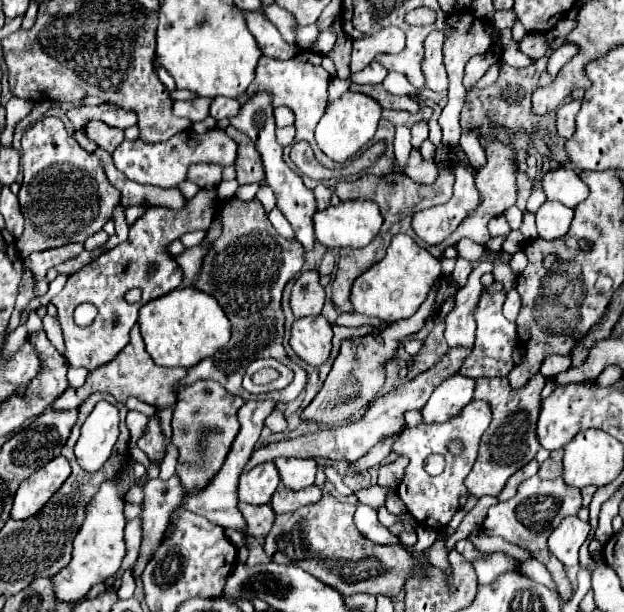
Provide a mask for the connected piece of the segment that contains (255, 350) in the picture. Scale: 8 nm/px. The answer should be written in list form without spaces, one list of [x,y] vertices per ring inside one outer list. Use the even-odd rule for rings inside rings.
[[[226,200],[222,204],[222,228],[222,236],[204,258],[200,278],[194,286],[220,302],[222,310],[232,322],[232,338],[214,356],[208,356],[200,364],[192,366],[188,374],[172,386],[172,392],[178,394],[182,388],[188,388],[198,380],[216,380],[226,392],[248,400],[248,392],[242,388],[242,376],[248,364],[258,358],[274,358],[294,372],[292,392],[296,400],[306,388],[306,370],[294,364],[282,346],[284,314],[280,308],[280,298],[286,282],[304,266],[304,246],[296,240],[284,240],[272,228],[258,200]]]

